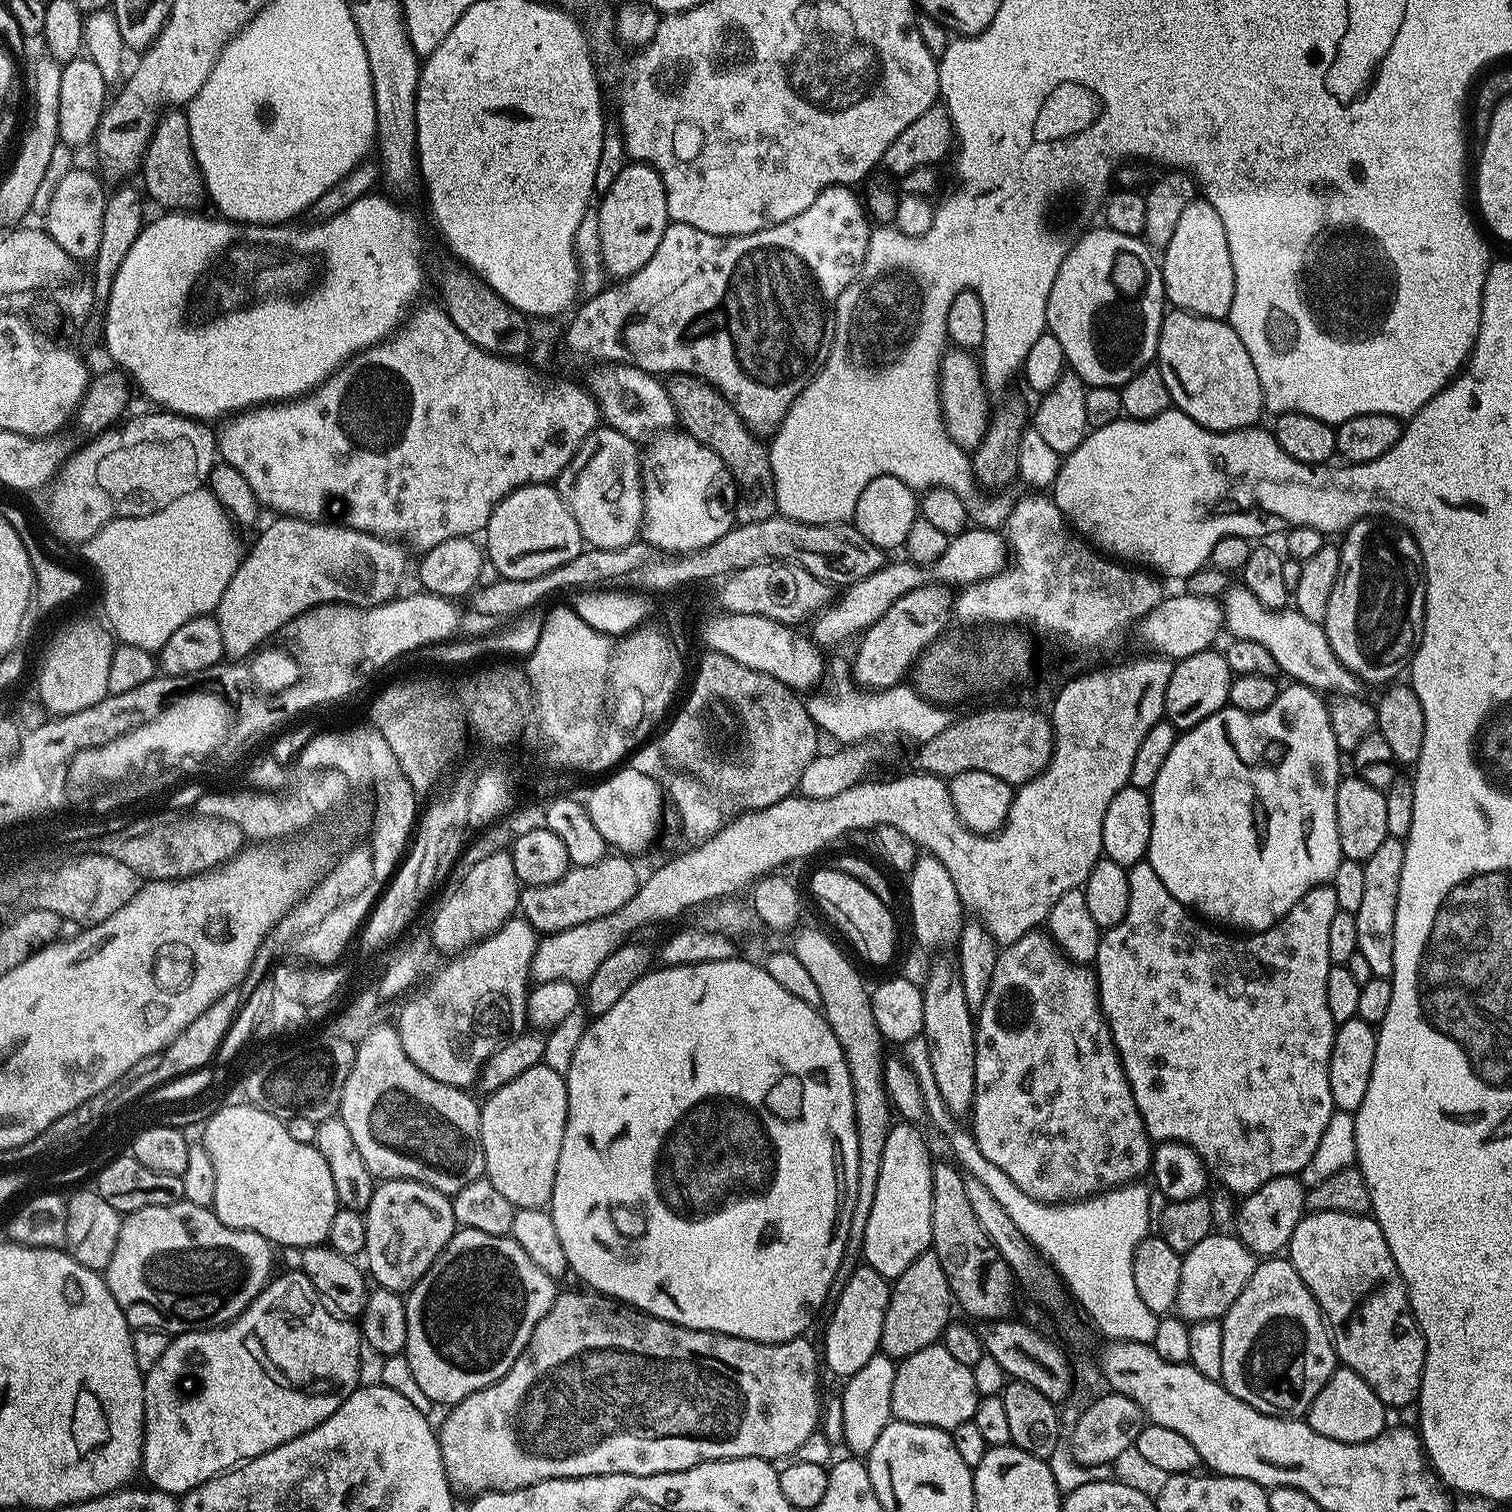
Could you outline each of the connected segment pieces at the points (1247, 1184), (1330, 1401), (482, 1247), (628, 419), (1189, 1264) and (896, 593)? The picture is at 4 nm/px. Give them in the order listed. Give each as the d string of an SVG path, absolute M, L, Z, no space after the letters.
M1146 862L1133 864L1128 869L1128 881L1130 906L1126 910L1126 918L1122 918L1118 926L1107 929L1101 935L1094 971L1100 985L1100 1004L1104 1007L1104 1015L1108 1019L1120 1061L1149 1137L1156 1142L1179 1140L1183 1144L1191 1145L1204 1159L1209 1173L1215 1179L1217 1176L1220 1179L1217 1181L1223 1187L1231 1189L1234 1194L1256 1192L1263 1184L1274 1178L1303 1173L1314 1150L1318 1148L1318 1142L1334 1111L1328 1071L1332 1040L1336 1037L1338 1025L1330 1014L1330 1006L1326 1006L1326 974L1330 974L1333 966L1330 958L1329 931L1334 914L1341 912L1338 894L1334 894L1331 883L1319 884L1314 890L1307 892L1273 928L1251 934L1229 934L1227 931L1209 926L1180 904L1178 898L1174 898L1174 894L1170 894L1170 890L1162 886L1162 878L1158 878L1158 874L1154 874L1154 870Z
M1343 1366L1337 1367L1331 1378L1318 1390L1314 1402L1308 1407L1306 1419L1318 1434L1326 1434L1326 1438L1334 1438L1334 1442L1366 1442L1383 1432L1386 1405L1380 1401L1378 1394L1366 1386L1366 1382L1354 1370Z
M460 1228L448 1245L440 1251L438 1258L430 1266L430 1270L426 1270L426 1274L422 1274L420 1281L412 1287L404 1300L406 1342L402 1355L410 1362L410 1370L418 1382L418 1387L426 1393L426 1398L432 1400L433 1405L451 1406L462 1402L462 1398L498 1382L506 1374L506 1370L510 1370L510 1366L514 1366L518 1354L522 1354L526 1342L530 1342L530 1334L534 1330L534 1326L538 1326L540 1319L548 1313L550 1306L556 1301L557 1295L557 1281L542 1274L542 1270L538 1270L538 1266L534 1266L534 1262L530 1262L526 1250L522 1250L522 1246L518 1246L518 1242L514 1242L511 1235L495 1236L494 1234L482 1234L482 1230Z
M600 362L588 372L586 391L591 396L596 409L600 412L601 421L607 427L618 430L626 438L637 441L640 437L651 437L653 434L668 430L677 423L668 391L663 383L660 384L651 372L643 372L629 364L615 362Z
M1213 1234L1202 1238L1198 1246L1183 1253L1180 1261L1182 1274L1178 1278L1175 1315L1185 1322L1220 1320L1230 1310L1230 1306L1234 1306L1246 1282L1250 1282L1257 1263L1256 1253L1249 1252L1241 1243L1240 1237L1235 1234L1229 1236Z
M911 562L903 563L887 563L884 568L870 574L869 577L847 585L843 591L845 592L844 597L840 601L837 599L835 603L815 617L812 625L816 625L813 626L811 635L816 643L827 646L833 642L834 636L844 638L853 631L856 631L856 634L863 633L869 625L878 622L878 618L882 618L882 614L886 614L886 610L890 610L892 603L898 598L902 598L902 594L925 583L926 576L924 576L925 569L923 567Z

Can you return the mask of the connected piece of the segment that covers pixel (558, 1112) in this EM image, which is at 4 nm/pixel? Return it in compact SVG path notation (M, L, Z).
M548 1062L536 1064L530 1070L518 1074L514 1082L506 1082L496 1092L487 1097L488 1101L483 1101L480 1109L480 1133L482 1134L482 1150L484 1151L484 1176L499 1192L506 1197L506 1202L510 1202L515 1208L543 1208L547 1209L552 1202L552 1191L554 1190L554 1174L558 1170L558 1154L562 1150L562 1134L566 1130L566 1118L568 1117L568 1082L556 1068L551 1068Z

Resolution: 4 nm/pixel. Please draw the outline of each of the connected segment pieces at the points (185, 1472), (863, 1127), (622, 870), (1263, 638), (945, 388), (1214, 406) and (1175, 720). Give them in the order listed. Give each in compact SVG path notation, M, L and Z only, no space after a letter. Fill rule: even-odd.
M299 1270L281 1271L281 1276L269 1279L268 1285L254 1298L250 1306L241 1316L235 1316L230 1323L221 1328L207 1328L201 1332L181 1332L175 1338L169 1339L166 1354L154 1362L152 1369L144 1378L144 1458L142 1461L143 1475L148 1475L149 1485L155 1486L159 1491L169 1494L183 1494L190 1489L204 1484L210 1478L229 1471L245 1460L253 1460L255 1456L261 1456L272 1452L278 1446L306 1434L310 1429L316 1428L330 1414L350 1398L350 1394L359 1385L359 1356L362 1345L362 1333L351 1319L341 1318L329 1305L321 1300L316 1288L306 1278L306 1274Z
M816 928L808 929L797 938L794 951L798 962L806 966L810 978L814 978L815 984L818 985L819 1007L824 1019L828 1021L830 1030L834 1030L834 1038L838 1038L838 1046L842 1046L842 1054L850 1070L850 1082L854 1090L854 1114L858 1134L858 1194L854 1202L854 1214L850 1218L845 1254L834 1274L834 1282L830 1282L828 1287L829 1301L835 1302L842 1290L846 1290L850 1274L854 1274L858 1267L857 1254L863 1253L864 1250L866 1221L870 1218L870 1206L874 1206L874 1190L878 1190L878 1174L882 1170L882 1150L894 1123L894 1109L888 1097L888 1087L884 1084L886 1041L874 1022L872 997L869 989L864 989L863 978L856 973L855 966L844 957L843 950L826 933L819 932Z
M609 854L602 862L594 862L594 866L569 867L568 873L558 878L558 882L521 887L519 915L537 933L547 934L570 930L591 920L606 918L606 914L614 914L614 910L622 910L622 906L634 898L641 881L641 877L636 876L635 866L628 860L631 859L624 854Z
M1243 586L1229 587L1222 597L1222 613L1223 627L1229 632L1232 640L1249 640L1250 642L1258 642L1258 646L1263 646L1266 650L1270 650L1270 655L1274 658L1274 662L1278 662L1280 672L1288 675L1289 681L1297 684L1305 684L1308 688L1314 688L1318 692L1324 694L1334 694L1338 692L1359 693L1362 688L1361 681L1350 670L1346 670L1342 666L1342 662L1338 662L1338 658L1334 654L1334 650L1330 650L1330 642L1324 633L1323 623L1306 618L1295 607L1285 606L1279 608L1268 608L1254 596L1249 588Z
M960 346L953 347L952 350L953 352L945 351L941 355L938 365L938 395L942 423L953 444L965 450L975 450L988 429L990 403L988 404L988 392L984 389L986 379L981 361L971 351Z
M1182 308L1165 311L1154 360L1162 370L1173 405L1202 427L1211 432L1233 432L1261 423L1260 415L1266 412L1262 382L1258 382L1250 350L1242 346L1242 338L1227 319L1196 316Z
M1219 651L1199 652L1185 660L1173 663L1170 674L1170 686L1166 686L1164 714L1178 730L1187 730L1198 726L1228 704L1228 695L1234 674Z

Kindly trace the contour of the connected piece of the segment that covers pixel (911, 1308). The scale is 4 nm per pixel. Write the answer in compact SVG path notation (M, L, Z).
M929 1250L906 1266L904 1273L891 1285L892 1293L882 1322L880 1352L899 1362L904 1357L937 1343L943 1337L944 1327L953 1319L954 1301L946 1282L946 1270L938 1262L935 1252Z

